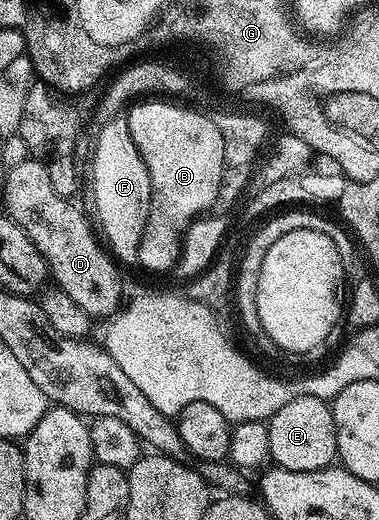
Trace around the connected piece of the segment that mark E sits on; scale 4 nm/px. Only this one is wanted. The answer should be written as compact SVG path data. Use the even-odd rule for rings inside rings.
M296 396L268 421L272 463L278 468L310 472L330 467L338 459L335 412L326 401L314 396Z

